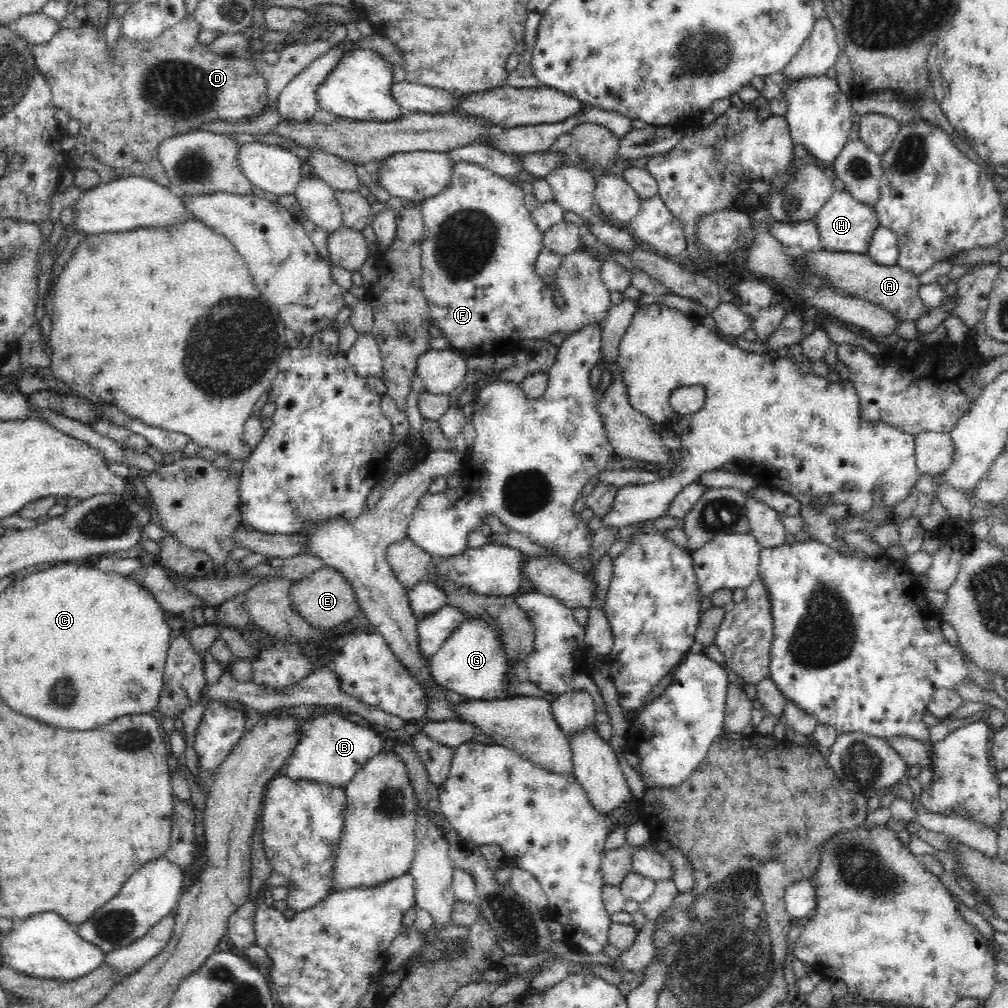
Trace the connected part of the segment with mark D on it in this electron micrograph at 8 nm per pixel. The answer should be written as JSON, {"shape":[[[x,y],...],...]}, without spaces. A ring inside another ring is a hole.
{"shape":[[[187,14],[182,22],[169,28],[162,34],[162,36],[158,36],[154,41],[142,42],[142,44],[129,44],[129,42],[123,42],[123,40],[119,40],[118,38],[118,46],[115,47],[114,52],[115,57],[118,59],[118,63],[115,67],[108,61],[104,31],[98,28],[92,28],[89,24],[84,26],[84,28],[78,28],[76,30],[62,27],[54,32],[52,38],[46,44],[36,45],[33,48],[33,59],[37,64],[38,72],[43,75],[50,85],[53,94],[52,104],[56,108],[68,111],[72,118],[77,118],[79,120],[81,129],[79,130],[77,137],[75,137],[75,145],[72,149],[66,152],[67,158],[71,160],[71,164],[74,166],[74,170],[84,169],[83,164],[81,164],[82,158],[84,158],[86,154],[91,154],[96,158],[96,162],[100,162],[100,164],[104,164],[106,168],[114,170],[115,179],[142,176],[150,181],[157,182],[158,185],[171,187],[171,181],[167,179],[166,172],[157,155],[158,143],[161,143],[162,140],[166,140],[171,136],[185,133],[190,130],[190,128],[194,130],[201,122],[221,118],[223,121],[232,123],[256,114],[264,108],[267,103],[268,87],[266,77],[261,73],[261,69],[258,69],[256,64],[250,61],[249,58],[241,59],[240,57],[235,56],[218,55],[207,49],[207,47],[198,45],[198,43],[196,43],[196,36],[199,33],[199,30],[199,24],[196,22],[196,19],[193,15]]]}

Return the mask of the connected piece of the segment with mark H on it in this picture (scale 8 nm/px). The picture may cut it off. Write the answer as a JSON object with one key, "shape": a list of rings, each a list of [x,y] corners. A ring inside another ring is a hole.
{"shape":[[[834,191],[830,201],[820,210],[817,220],[821,245],[829,252],[865,254],[869,250],[876,228],[880,227],[875,206],[858,201],[850,192]]]}

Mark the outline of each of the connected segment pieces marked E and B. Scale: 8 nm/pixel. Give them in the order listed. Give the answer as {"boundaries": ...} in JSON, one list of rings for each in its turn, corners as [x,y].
{"boundaries":[[[[324,565],[313,573],[296,582],[290,590],[292,607],[314,627],[329,630],[333,626],[347,621],[360,610],[360,603],[356,599],[354,587],[346,580],[344,573]]],[[[340,709],[336,712],[337,715],[310,718],[303,723],[302,738],[298,740],[298,746],[294,748],[290,760],[284,766],[288,777],[295,780],[309,778],[325,782],[330,787],[344,789],[360,767],[382,750],[378,733],[370,727],[359,726],[346,720],[340,714]]]]}

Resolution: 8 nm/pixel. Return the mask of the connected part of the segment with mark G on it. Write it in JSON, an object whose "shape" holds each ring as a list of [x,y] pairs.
{"shape":[[[468,618],[431,658],[431,674],[447,691],[465,696],[468,701],[500,699],[506,690],[506,652],[502,651],[495,632],[475,618]]]}

